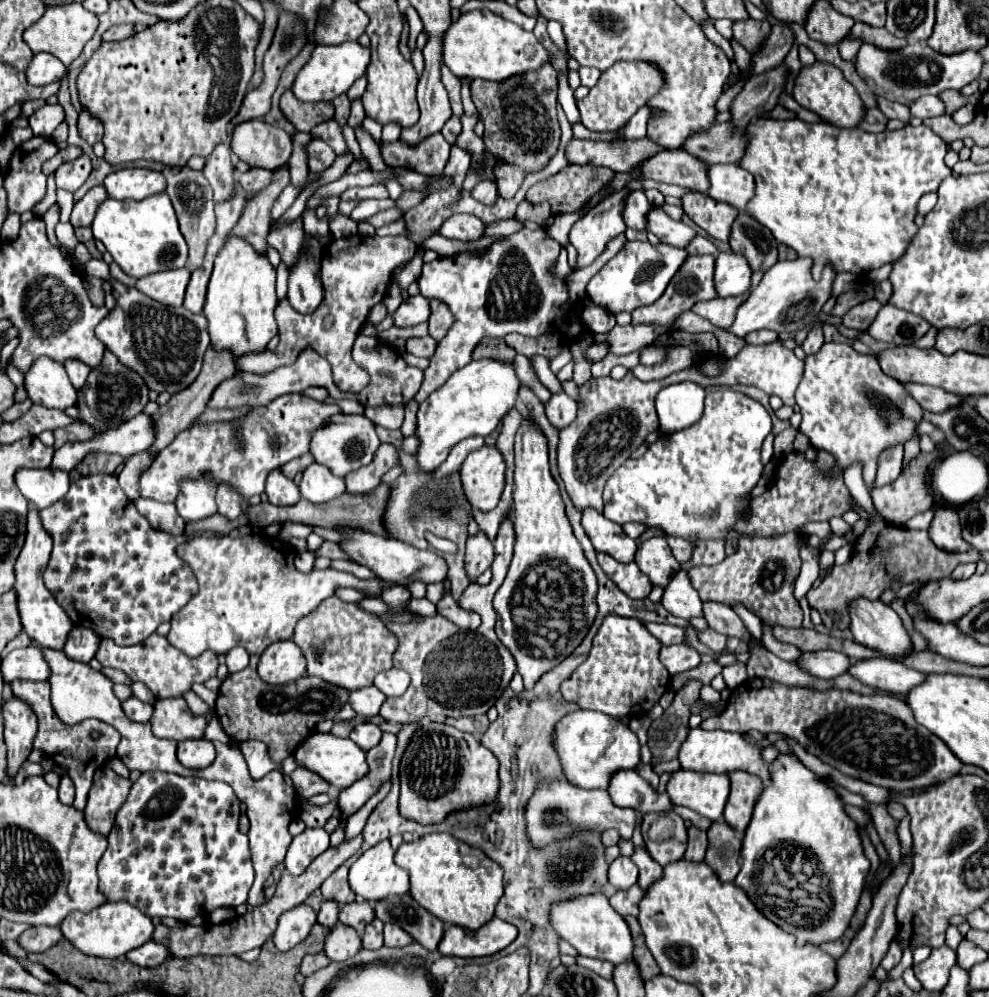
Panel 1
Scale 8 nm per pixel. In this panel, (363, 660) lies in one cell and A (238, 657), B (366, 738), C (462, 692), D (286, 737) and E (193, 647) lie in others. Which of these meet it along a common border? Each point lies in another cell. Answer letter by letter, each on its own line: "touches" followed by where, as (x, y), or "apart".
A: apart
B: apart
C: touches (397, 642)
D: touches (327, 681)
E: touches (307, 614)

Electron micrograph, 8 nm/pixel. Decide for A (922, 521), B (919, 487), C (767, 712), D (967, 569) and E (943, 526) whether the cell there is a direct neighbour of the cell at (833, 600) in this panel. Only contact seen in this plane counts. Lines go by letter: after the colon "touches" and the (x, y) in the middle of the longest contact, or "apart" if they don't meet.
A: touches (912, 529)
B: touches (889, 522)
C: apart
D: touches (955, 567)
E: touches (942, 548)

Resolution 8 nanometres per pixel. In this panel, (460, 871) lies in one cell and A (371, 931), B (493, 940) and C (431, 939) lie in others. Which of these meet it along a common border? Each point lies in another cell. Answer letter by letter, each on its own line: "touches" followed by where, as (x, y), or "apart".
A: apart
B: touches (468, 928)
C: touches (428, 910)

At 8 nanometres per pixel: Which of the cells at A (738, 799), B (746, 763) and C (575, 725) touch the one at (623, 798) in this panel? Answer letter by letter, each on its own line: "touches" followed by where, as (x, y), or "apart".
A: apart
B: apart
C: touches (616, 772)

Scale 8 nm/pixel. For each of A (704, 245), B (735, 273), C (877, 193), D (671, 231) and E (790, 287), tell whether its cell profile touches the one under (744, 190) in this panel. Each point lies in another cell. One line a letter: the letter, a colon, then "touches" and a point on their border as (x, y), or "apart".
A: apart
B: apart
C: touches (753, 180)
D: apart
E: apart

